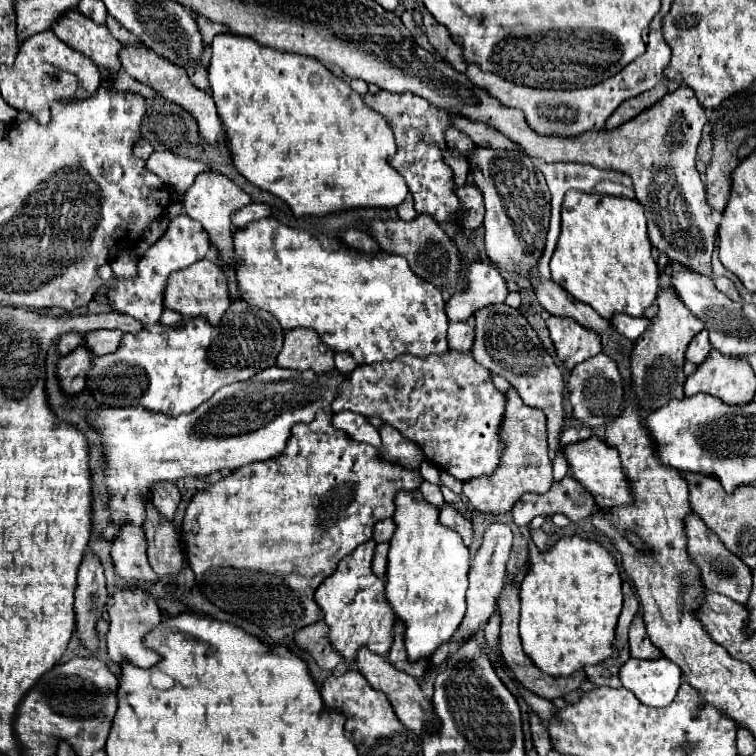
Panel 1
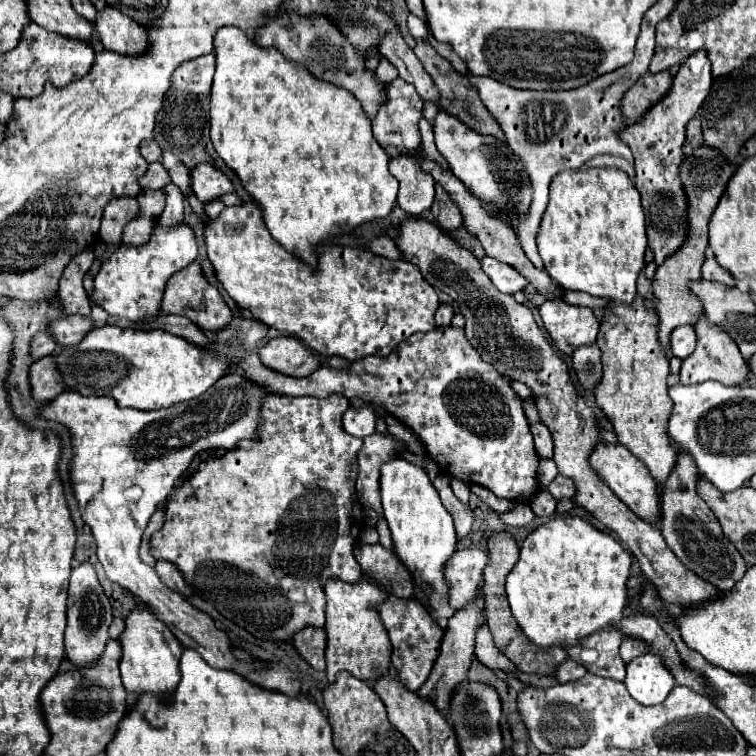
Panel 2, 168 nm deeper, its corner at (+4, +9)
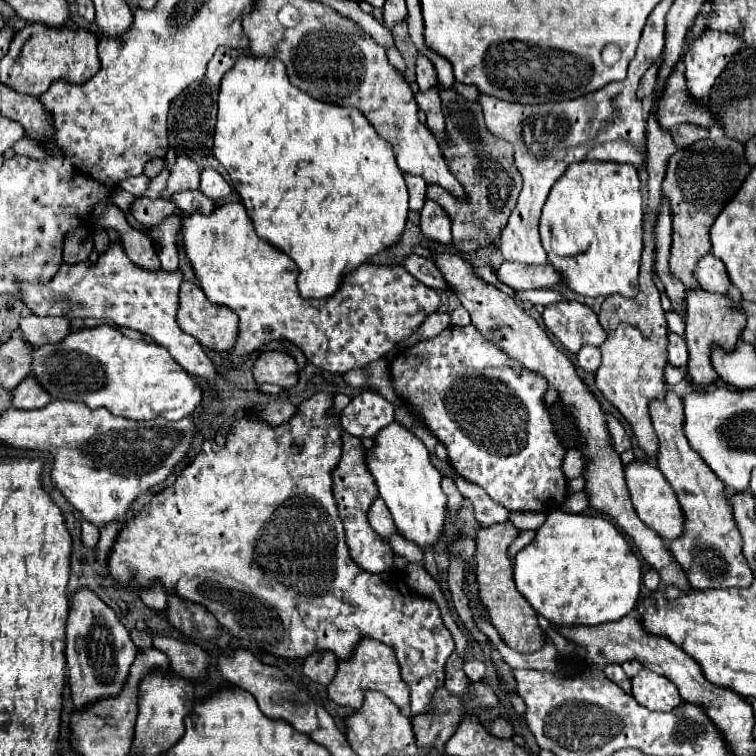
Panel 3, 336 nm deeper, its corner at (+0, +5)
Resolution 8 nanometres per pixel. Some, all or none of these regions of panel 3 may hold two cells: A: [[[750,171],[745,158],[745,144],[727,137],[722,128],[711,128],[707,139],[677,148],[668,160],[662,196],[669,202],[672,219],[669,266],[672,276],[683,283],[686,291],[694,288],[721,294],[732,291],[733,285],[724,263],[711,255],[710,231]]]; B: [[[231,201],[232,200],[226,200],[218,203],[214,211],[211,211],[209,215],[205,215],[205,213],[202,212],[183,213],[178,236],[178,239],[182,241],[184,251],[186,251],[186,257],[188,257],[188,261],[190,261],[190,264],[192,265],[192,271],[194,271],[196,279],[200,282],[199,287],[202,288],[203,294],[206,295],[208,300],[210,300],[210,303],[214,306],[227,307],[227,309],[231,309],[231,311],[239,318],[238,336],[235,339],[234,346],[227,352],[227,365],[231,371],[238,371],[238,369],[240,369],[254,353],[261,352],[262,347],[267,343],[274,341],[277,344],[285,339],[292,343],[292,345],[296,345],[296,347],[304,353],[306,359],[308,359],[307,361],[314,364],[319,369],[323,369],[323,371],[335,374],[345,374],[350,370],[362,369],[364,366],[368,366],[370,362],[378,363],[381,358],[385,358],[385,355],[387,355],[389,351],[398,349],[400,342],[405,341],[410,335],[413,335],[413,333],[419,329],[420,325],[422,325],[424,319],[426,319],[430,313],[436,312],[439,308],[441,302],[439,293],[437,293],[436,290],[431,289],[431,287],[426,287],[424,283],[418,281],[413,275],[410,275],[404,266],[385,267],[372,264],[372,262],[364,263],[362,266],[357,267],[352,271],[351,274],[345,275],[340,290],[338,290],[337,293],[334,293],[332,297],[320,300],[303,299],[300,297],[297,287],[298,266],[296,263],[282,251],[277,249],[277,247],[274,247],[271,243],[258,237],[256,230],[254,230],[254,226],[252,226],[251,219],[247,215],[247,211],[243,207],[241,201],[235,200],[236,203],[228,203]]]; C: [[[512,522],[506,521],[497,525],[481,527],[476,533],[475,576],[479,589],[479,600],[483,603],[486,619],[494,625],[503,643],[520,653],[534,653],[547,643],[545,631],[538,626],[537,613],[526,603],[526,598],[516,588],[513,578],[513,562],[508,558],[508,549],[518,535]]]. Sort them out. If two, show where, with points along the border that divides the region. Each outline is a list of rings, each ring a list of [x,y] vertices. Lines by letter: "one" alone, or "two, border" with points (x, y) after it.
A: two, border (710, 253), (704, 254), (697, 261), (693, 269), (693, 276), (699, 287)
B: one
C: one

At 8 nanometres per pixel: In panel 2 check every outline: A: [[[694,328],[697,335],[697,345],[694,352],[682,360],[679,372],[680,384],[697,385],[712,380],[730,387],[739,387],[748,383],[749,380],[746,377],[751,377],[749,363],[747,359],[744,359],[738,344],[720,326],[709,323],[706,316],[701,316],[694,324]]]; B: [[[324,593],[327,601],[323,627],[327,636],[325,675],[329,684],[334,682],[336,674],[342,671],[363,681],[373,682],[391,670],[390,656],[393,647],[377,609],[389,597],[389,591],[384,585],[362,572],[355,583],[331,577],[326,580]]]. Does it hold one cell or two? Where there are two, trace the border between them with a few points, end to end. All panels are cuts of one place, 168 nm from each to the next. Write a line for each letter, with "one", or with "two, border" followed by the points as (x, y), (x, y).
A: one
B: one

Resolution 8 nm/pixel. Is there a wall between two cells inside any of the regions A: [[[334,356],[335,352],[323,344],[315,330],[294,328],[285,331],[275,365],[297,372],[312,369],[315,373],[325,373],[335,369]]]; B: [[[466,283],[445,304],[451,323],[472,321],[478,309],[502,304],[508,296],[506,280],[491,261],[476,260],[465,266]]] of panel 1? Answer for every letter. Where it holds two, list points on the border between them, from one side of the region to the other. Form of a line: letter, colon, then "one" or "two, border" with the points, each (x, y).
A: one
B: one

